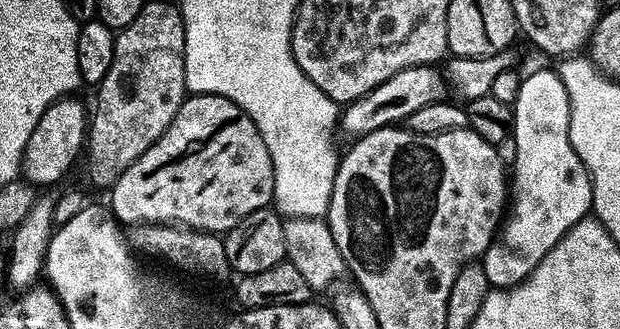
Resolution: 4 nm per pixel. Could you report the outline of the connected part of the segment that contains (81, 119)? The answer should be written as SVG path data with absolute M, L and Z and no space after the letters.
M63 96L49 108L37 124L37 132L29 136L29 144L23 153L22 177L36 188L55 186L63 182L71 174L79 153L84 153L89 142L89 110L78 102L78 97Z

